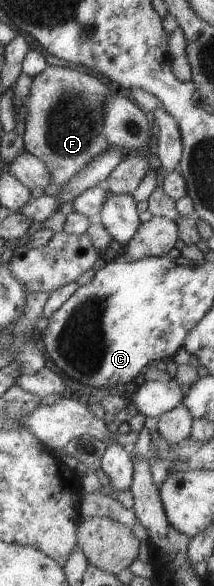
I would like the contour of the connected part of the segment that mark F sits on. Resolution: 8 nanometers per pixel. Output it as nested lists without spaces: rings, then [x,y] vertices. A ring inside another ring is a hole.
[[[47,65],[44,71],[33,77],[30,95],[24,99],[27,118],[24,121],[23,142],[25,151],[35,155],[49,169],[51,183],[65,184],[72,176],[78,175],[94,158],[97,158],[97,155],[112,148],[109,141],[101,134],[101,125],[103,124],[101,109],[105,99],[112,92],[110,91],[112,87],[98,75],[59,66]]]

